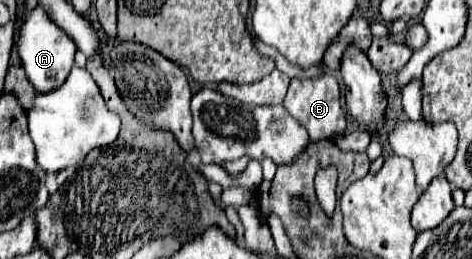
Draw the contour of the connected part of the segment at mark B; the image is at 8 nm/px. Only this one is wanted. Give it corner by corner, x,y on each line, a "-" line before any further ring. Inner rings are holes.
321,74
317,78
293,78
283,100
283,106
299,124
305,126
311,142
333,140
335,136
345,134
347,130
347,118
339,98
339,84
331,74

